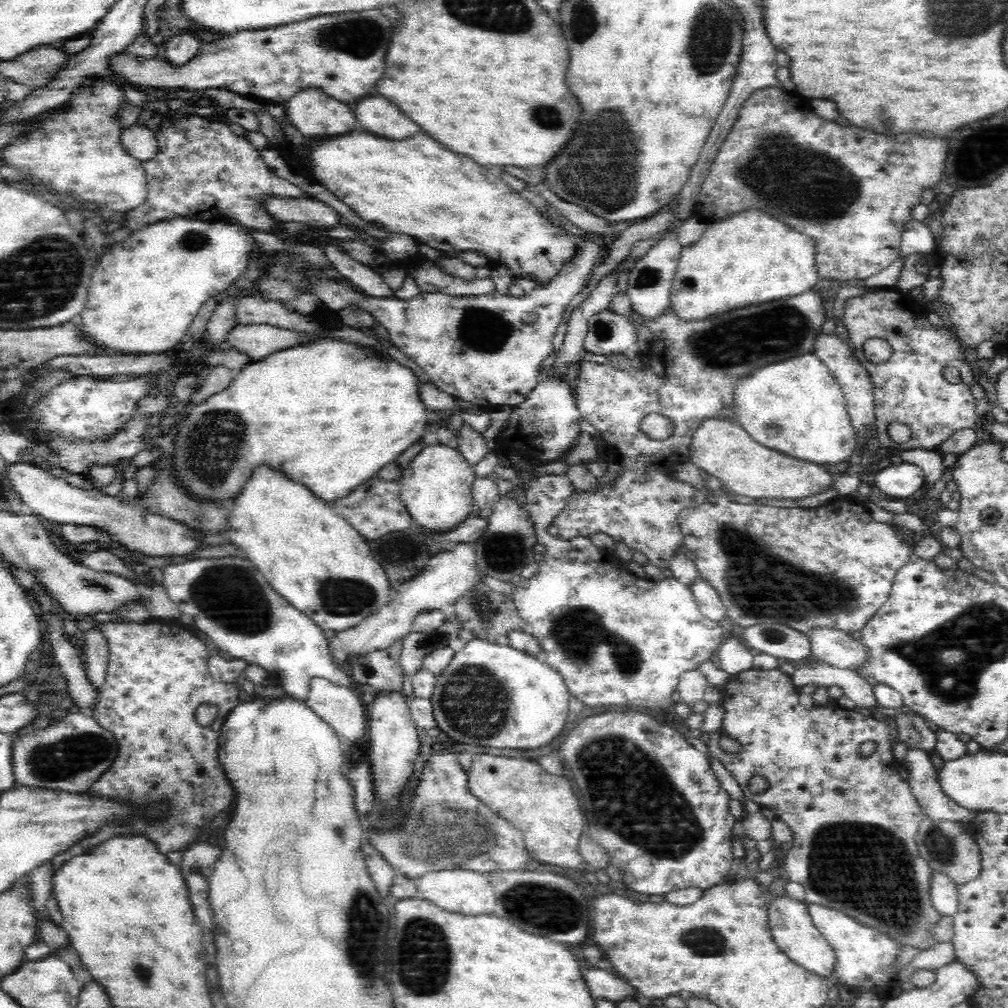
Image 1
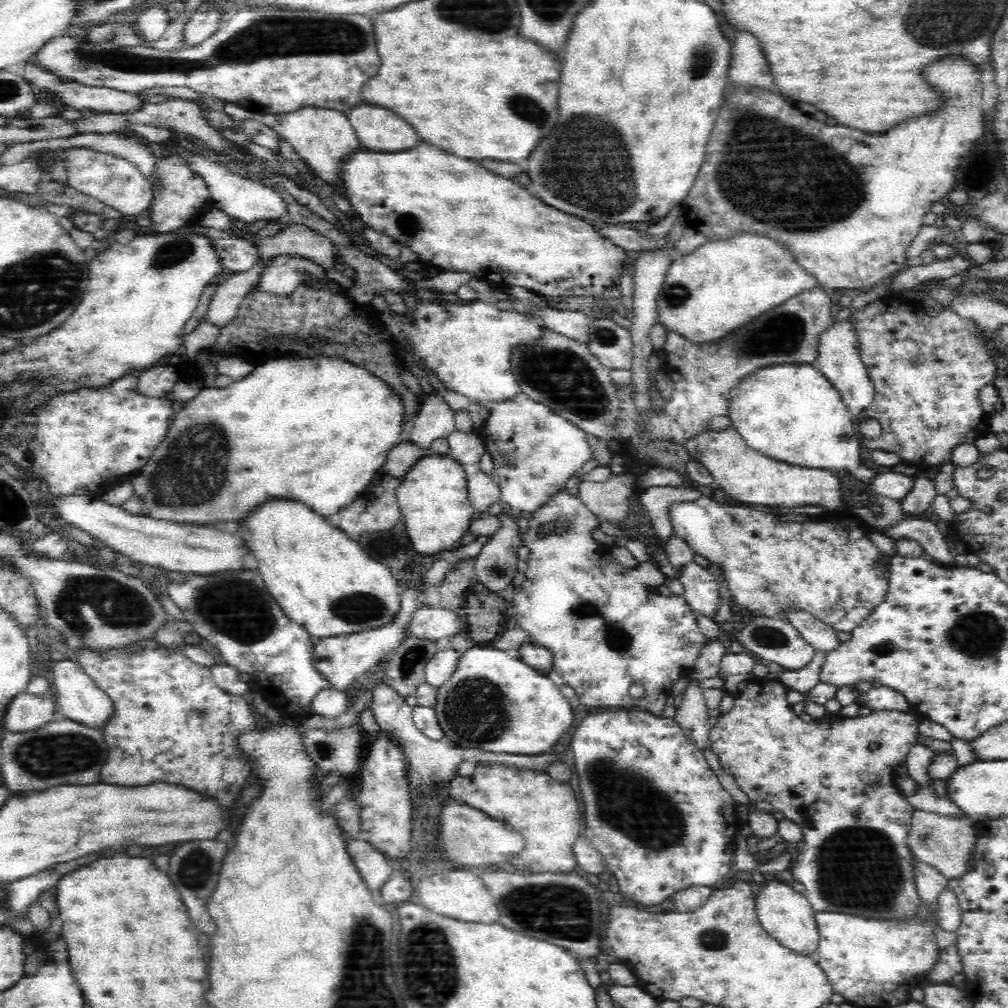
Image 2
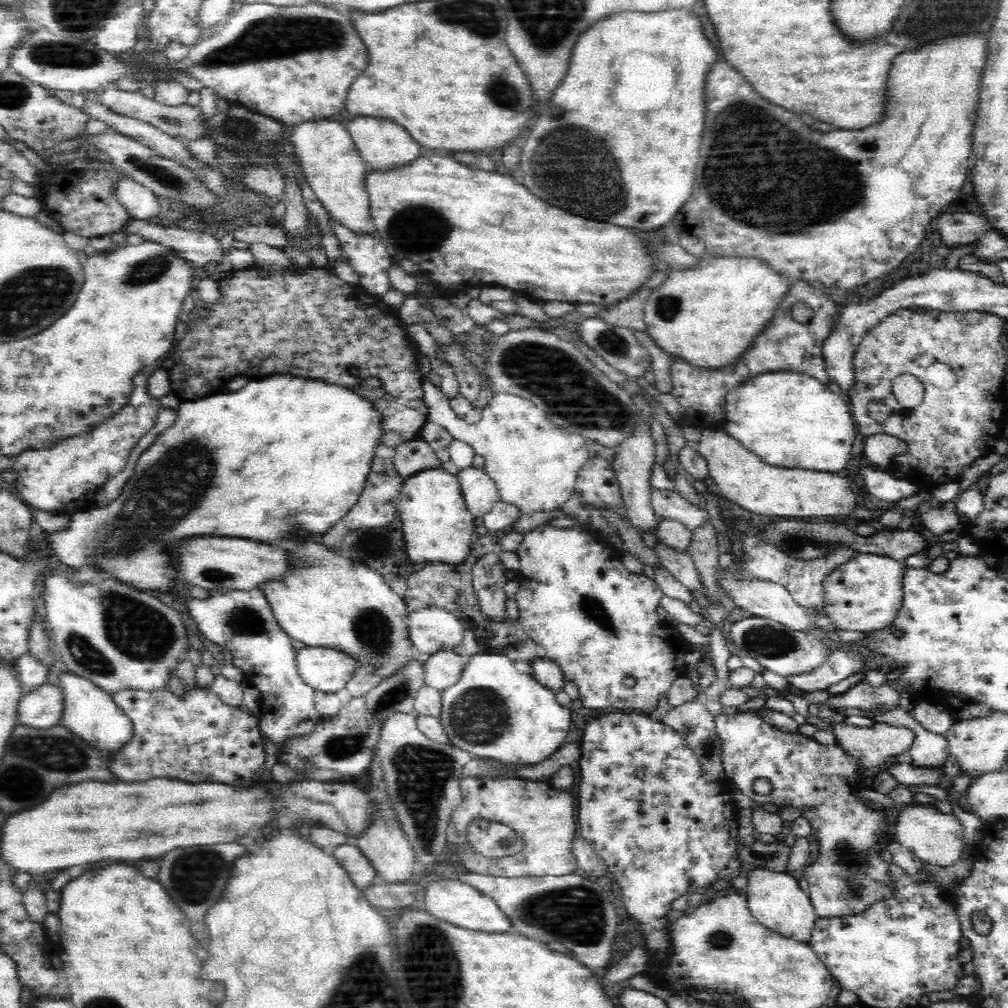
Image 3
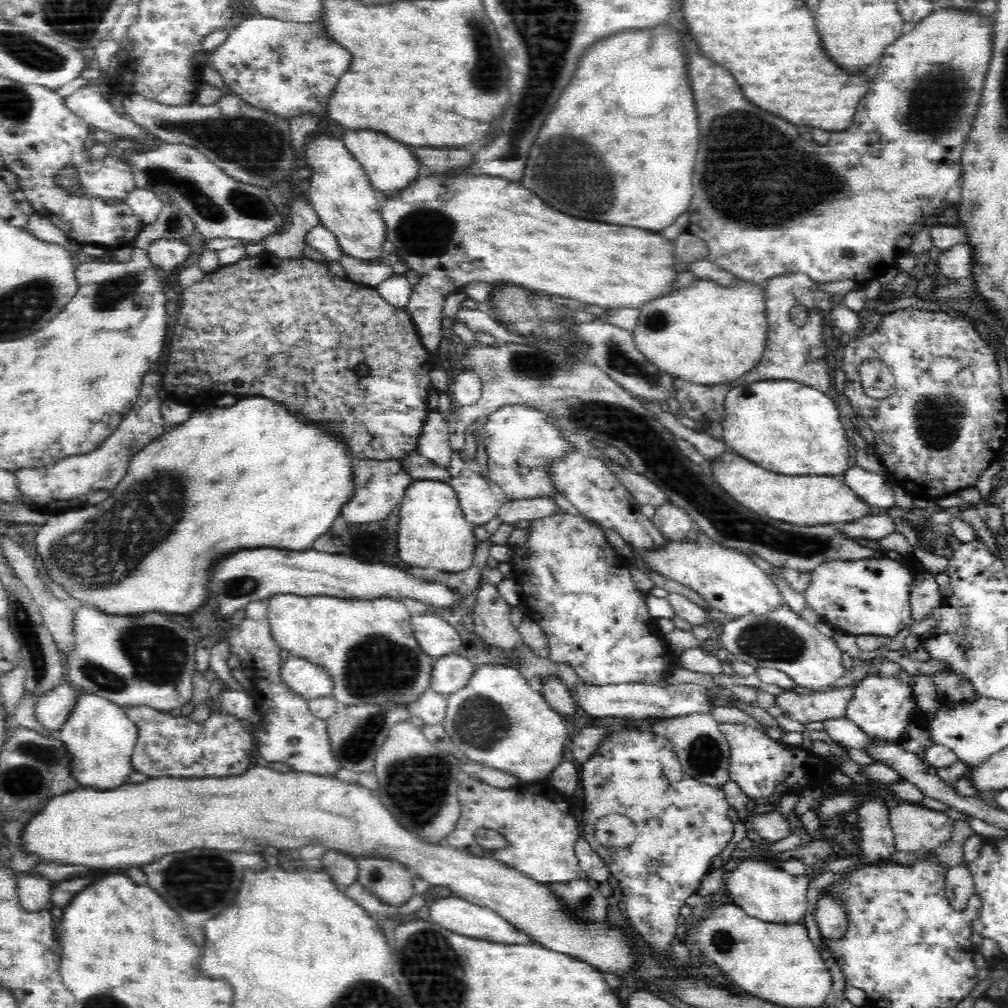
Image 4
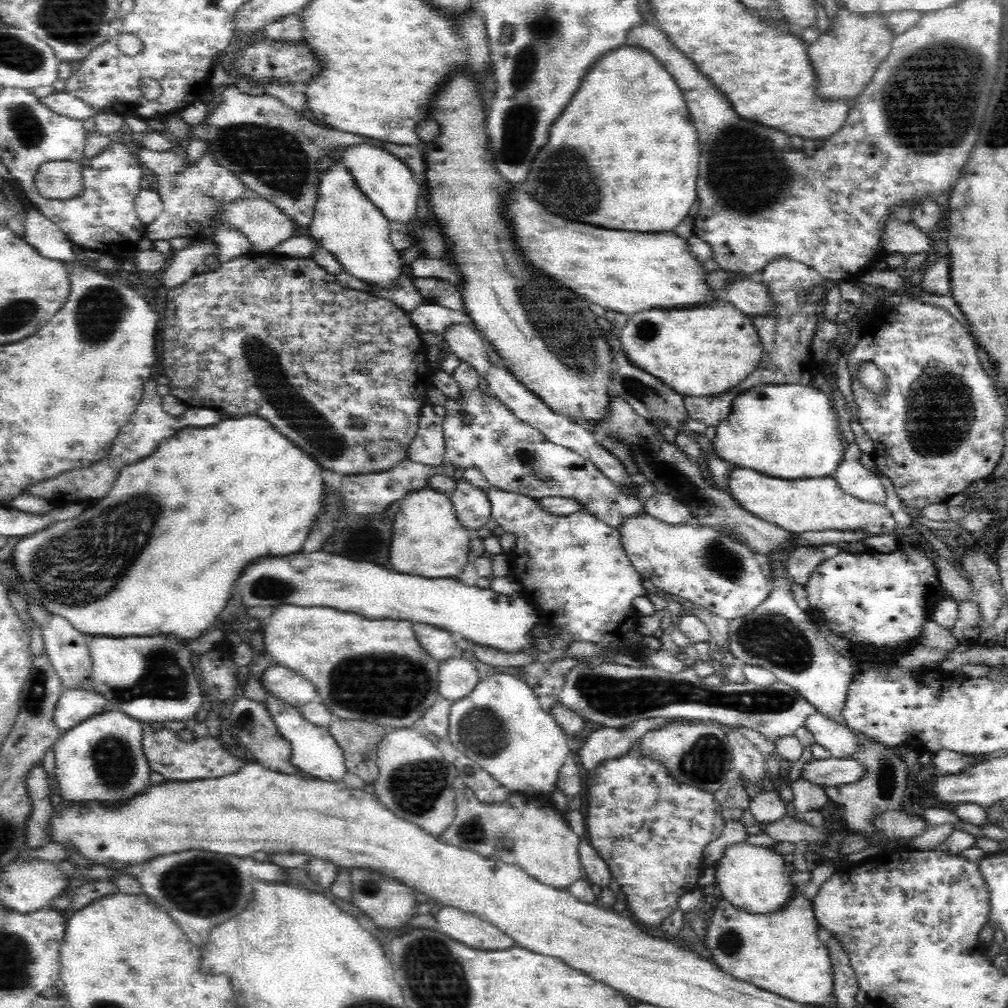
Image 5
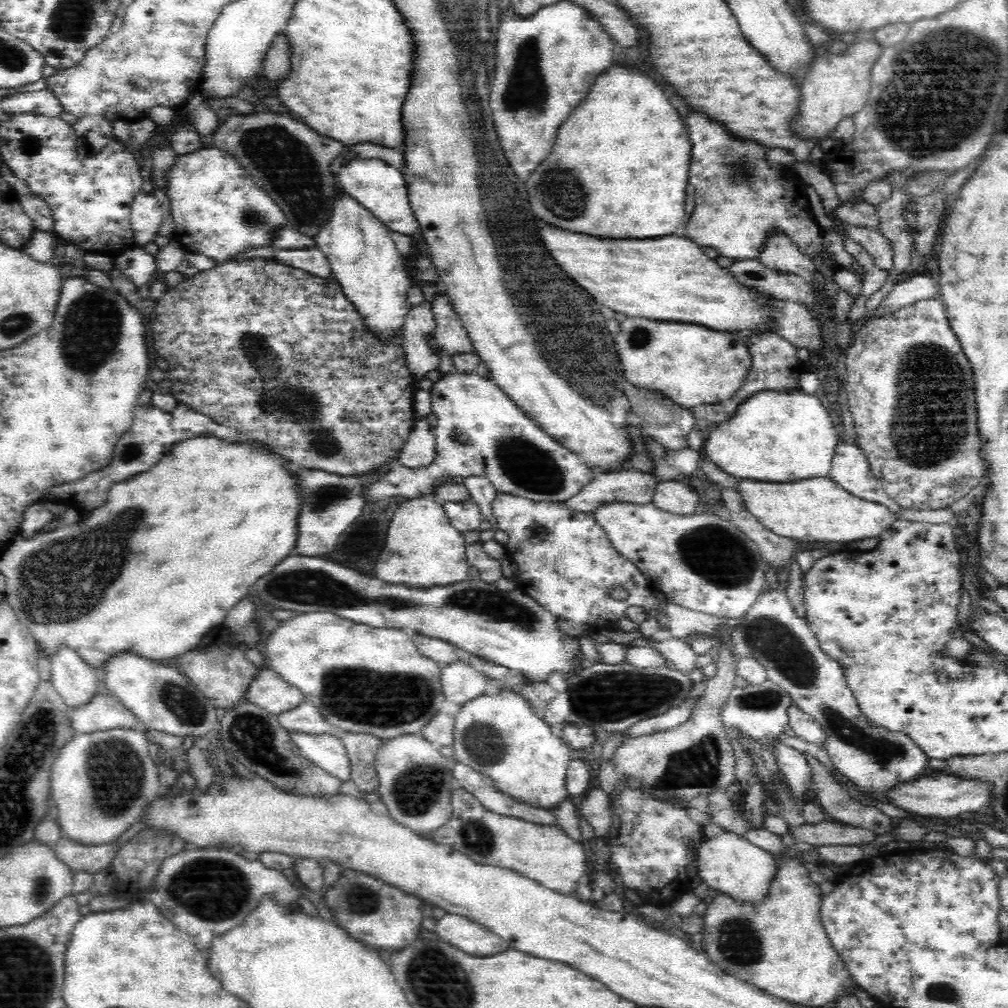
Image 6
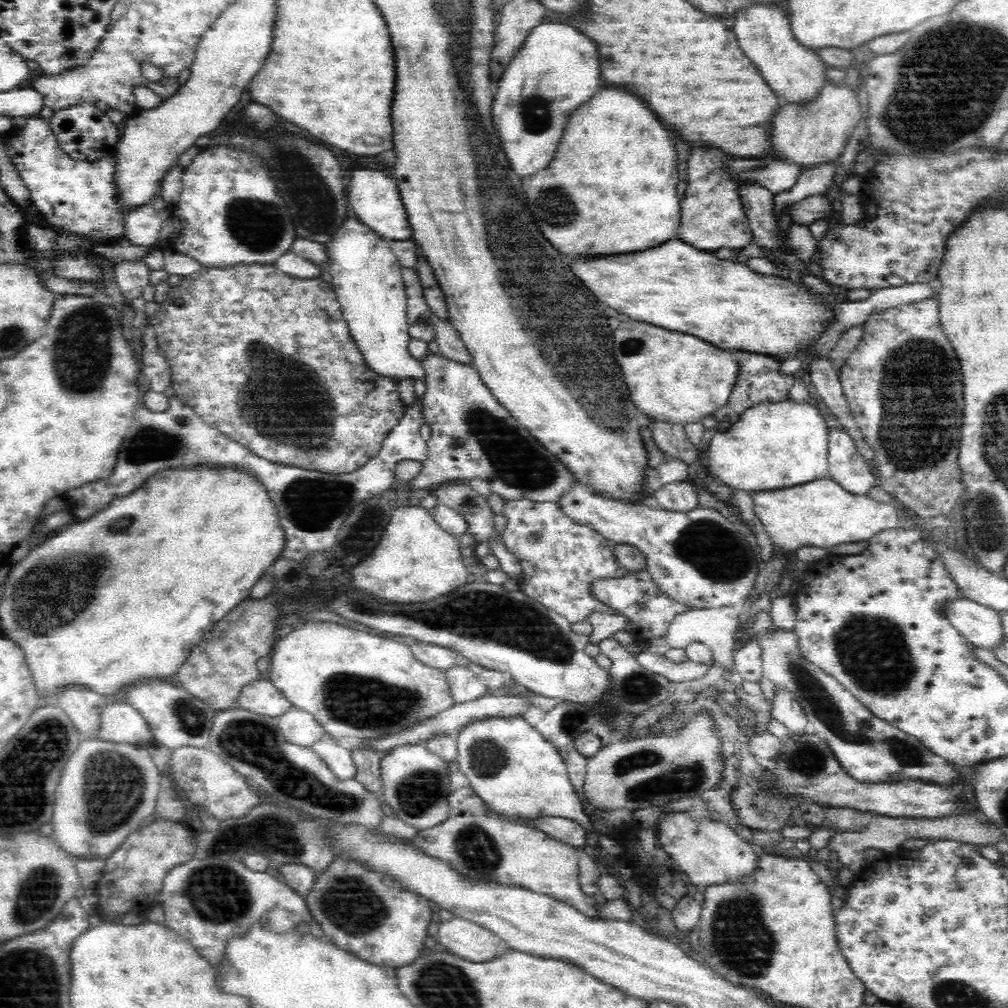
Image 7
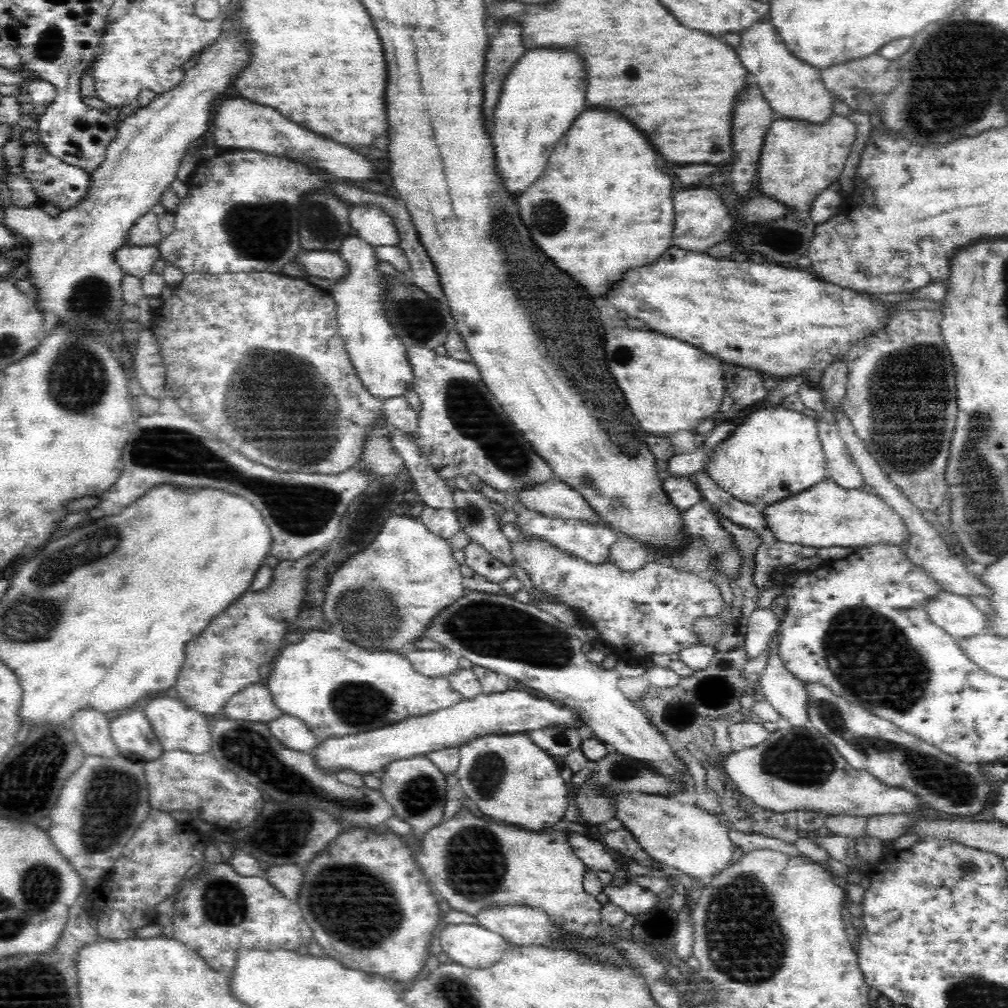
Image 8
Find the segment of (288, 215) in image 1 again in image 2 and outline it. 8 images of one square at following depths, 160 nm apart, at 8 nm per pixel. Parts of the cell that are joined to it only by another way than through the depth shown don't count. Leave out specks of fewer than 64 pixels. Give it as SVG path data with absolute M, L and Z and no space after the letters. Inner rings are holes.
M178 150L180 157L190 164L192 171L206 182L208 193L214 200L215 207L222 209L227 215L230 215L234 220L242 220L246 223L252 223L256 220L285 220L288 207L284 197L280 192L262 185L258 181L252 181L234 174L224 165L214 162L207 156L201 154L193 154L187 150Z

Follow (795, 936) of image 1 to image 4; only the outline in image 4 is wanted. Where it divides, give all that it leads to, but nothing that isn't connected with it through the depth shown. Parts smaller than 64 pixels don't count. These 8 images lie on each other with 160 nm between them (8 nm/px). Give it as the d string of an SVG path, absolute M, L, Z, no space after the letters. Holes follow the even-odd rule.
M744 860L728 878L727 892L746 914L764 922L803 922L806 916L807 875L790 875L766 862Z

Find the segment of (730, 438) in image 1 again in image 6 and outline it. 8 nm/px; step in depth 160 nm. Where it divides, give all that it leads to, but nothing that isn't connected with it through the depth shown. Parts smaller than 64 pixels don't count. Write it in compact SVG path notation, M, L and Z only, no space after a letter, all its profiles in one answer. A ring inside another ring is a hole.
M829 476L787 483L739 480L737 491L748 512L763 526L794 542L850 543L879 538L897 519L887 506L850 494Z

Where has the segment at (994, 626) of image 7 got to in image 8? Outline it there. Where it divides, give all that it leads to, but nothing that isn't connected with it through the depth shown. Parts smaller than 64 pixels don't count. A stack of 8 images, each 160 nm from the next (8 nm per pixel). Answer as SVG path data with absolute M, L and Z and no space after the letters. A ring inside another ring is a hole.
M940 590L925 603L924 609L930 622L953 638L987 634L984 615L964 596Z

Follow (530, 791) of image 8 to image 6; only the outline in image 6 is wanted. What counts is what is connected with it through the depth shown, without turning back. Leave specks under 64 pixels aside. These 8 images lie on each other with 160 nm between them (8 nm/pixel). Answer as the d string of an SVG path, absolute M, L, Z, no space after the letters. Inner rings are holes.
M516 689L497 695L471 698L455 717L453 759L492 780L496 789L517 802L552 810L570 798L566 790L567 768L574 753L556 736L556 730L539 718L530 701Z

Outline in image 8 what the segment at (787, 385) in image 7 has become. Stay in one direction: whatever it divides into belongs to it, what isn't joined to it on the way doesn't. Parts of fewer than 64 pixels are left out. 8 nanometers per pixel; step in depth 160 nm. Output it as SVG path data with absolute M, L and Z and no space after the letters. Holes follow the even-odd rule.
M736 368L736 377L725 387L725 394L721 404L721 412L725 417L734 416L740 408L762 400L768 393L762 382L763 377L756 371Z

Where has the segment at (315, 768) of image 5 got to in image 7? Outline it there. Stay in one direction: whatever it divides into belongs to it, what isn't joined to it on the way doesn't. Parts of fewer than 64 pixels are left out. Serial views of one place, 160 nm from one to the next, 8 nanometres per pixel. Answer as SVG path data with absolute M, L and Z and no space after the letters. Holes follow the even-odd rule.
M325 734L318 742L312 746L312 750L324 759L328 768L342 780L354 779L356 767L351 757L350 749L339 746L335 739Z

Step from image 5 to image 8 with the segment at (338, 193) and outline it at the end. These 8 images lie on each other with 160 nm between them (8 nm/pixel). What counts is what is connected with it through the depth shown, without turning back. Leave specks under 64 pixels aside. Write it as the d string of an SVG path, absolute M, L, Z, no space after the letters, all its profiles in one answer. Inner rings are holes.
M352 235L344 239L339 253L345 262L350 262L351 275L347 281L334 283L330 294L336 305L339 333L356 377L374 399L404 397L412 388L412 367L406 359L405 346L380 311L380 287L376 278L381 272L375 268L374 247Z

